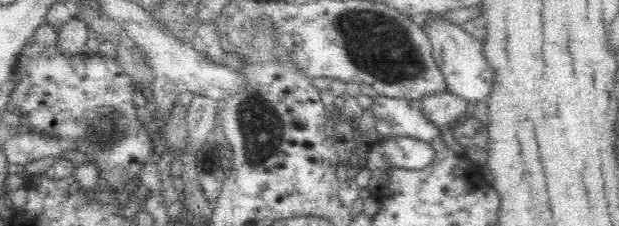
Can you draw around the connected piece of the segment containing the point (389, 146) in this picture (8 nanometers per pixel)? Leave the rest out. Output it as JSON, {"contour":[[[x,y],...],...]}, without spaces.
{"contour":[[[411,137],[378,139],[375,144],[383,149],[382,166],[388,164],[401,170],[423,169],[433,161],[435,155],[429,143]]]}

